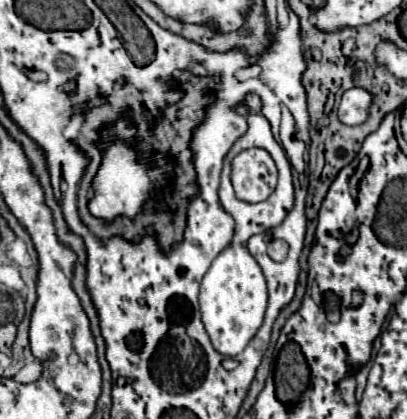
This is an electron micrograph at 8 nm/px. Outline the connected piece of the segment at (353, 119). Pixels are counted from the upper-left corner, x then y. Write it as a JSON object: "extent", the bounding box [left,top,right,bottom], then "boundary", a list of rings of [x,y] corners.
{"extent":[338,90,374,126],"boundary":[[[346,90],[338,107],[338,118],[346,126],[356,126],[368,120],[368,110],[374,96],[366,90]]]}

